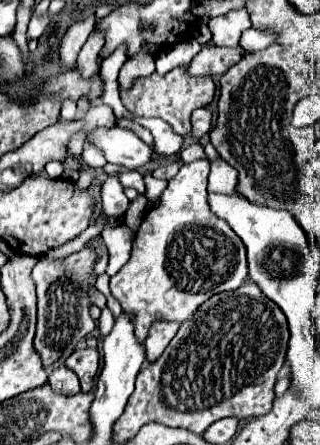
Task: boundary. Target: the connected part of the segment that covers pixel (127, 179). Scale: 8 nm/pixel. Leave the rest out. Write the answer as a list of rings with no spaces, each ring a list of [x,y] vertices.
[[[123,170],[123,172],[119,172],[117,174],[117,178],[119,178],[119,182],[121,182],[121,186],[133,186],[139,194],[143,194],[145,192],[145,184],[143,184],[143,176],[135,170],[135,172],[129,172],[129,170]]]

